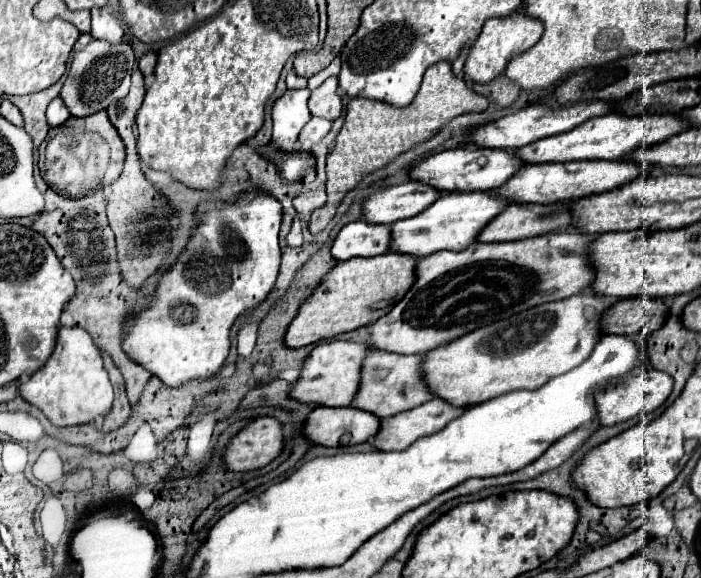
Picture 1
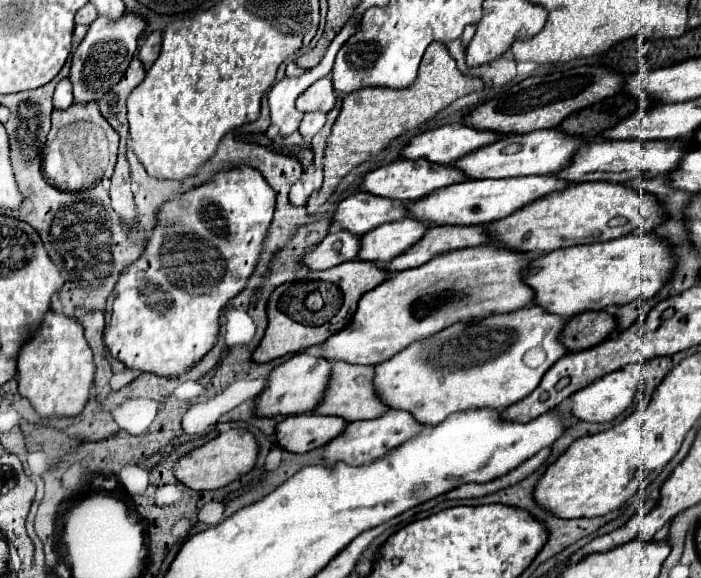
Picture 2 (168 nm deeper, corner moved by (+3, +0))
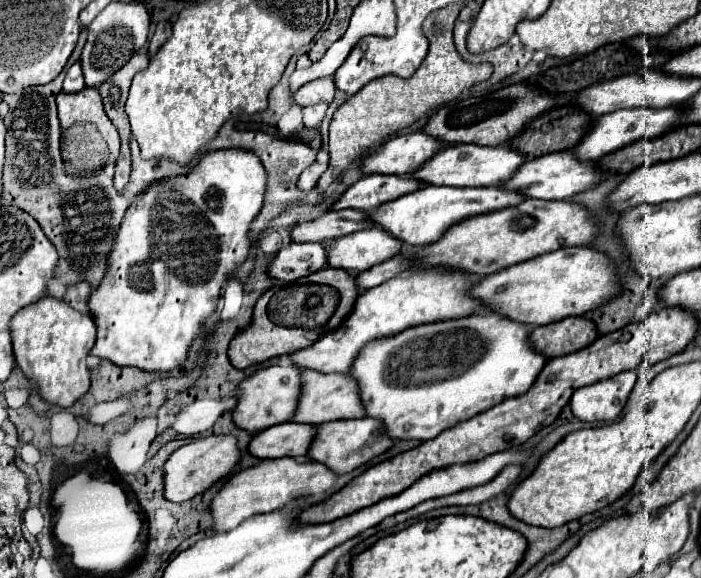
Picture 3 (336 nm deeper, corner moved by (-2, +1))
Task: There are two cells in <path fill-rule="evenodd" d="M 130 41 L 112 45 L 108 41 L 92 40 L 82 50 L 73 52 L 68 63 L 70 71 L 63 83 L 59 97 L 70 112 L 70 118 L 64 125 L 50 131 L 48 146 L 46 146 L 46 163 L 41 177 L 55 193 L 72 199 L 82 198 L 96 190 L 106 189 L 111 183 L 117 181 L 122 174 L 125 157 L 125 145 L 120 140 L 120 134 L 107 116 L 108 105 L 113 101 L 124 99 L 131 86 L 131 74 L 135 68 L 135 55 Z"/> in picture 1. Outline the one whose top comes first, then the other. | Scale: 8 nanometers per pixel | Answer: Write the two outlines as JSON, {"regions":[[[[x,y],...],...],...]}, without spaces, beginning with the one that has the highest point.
{"regions":[[[[94,38],[82,50],[73,52],[68,63],[70,71],[59,94],[70,116],[88,117],[100,110],[107,110],[113,101],[124,99],[131,86],[131,74],[136,69],[134,54],[128,40],[112,45]]],[[[107,110],[83,118],[70,116],[64,125],[50,131],[47,140],[46,163],[41,177],[58,195],[82,198],[98,189],[106,189],[122,174],[125,145],[110,123]]]]}

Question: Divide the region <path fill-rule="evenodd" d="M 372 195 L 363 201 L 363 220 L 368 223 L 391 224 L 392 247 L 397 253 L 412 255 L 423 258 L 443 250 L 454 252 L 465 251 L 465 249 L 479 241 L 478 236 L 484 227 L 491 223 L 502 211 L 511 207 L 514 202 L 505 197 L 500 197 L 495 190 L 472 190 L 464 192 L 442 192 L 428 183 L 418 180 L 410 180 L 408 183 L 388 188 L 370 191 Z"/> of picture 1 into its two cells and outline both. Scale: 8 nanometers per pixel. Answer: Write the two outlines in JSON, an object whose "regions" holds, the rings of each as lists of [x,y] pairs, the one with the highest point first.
{"regions":[[[[418,180],[370,192],[368,199],[362,199],[363,220],[377,224],[392,224],[418,215],[443,194],[435,186]]],[[[472,190],[464,192],[443,192],[442,196],[436,200],[433,205],[421,211],[418,215],[402,219],[392,223],[392,247],[391,250],[397,253],[412,255],[413,257],[423,258],[433,253],[439,253],[443,250],[454,252],[465,251],[465,249],[479,241],[478,236],[482,233],[484,227],[491,223],[502,211],[511,207],[514,202],[505,197],[500,197],[495,190]]]]}

